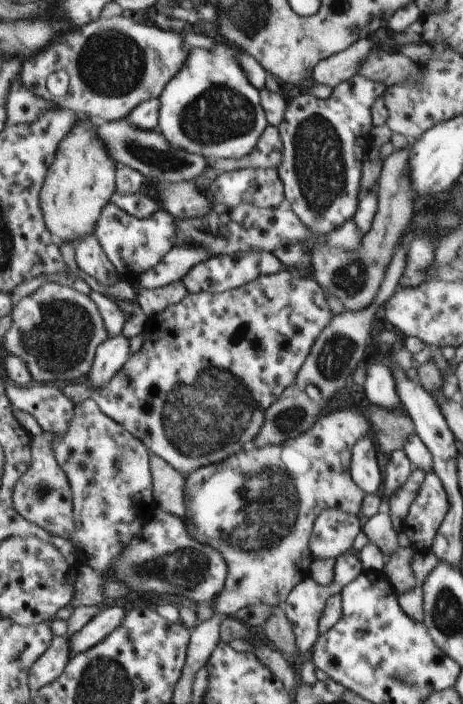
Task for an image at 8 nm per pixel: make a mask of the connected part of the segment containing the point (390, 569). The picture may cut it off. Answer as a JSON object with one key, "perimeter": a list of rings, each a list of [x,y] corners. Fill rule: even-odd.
{"perimeter":[[[398,546],[382,567],[382,576],[390,583],[397,595],[409,592],[416,586],[411,566],[409,566],[411,558],[413,558],[411,547]]]}

